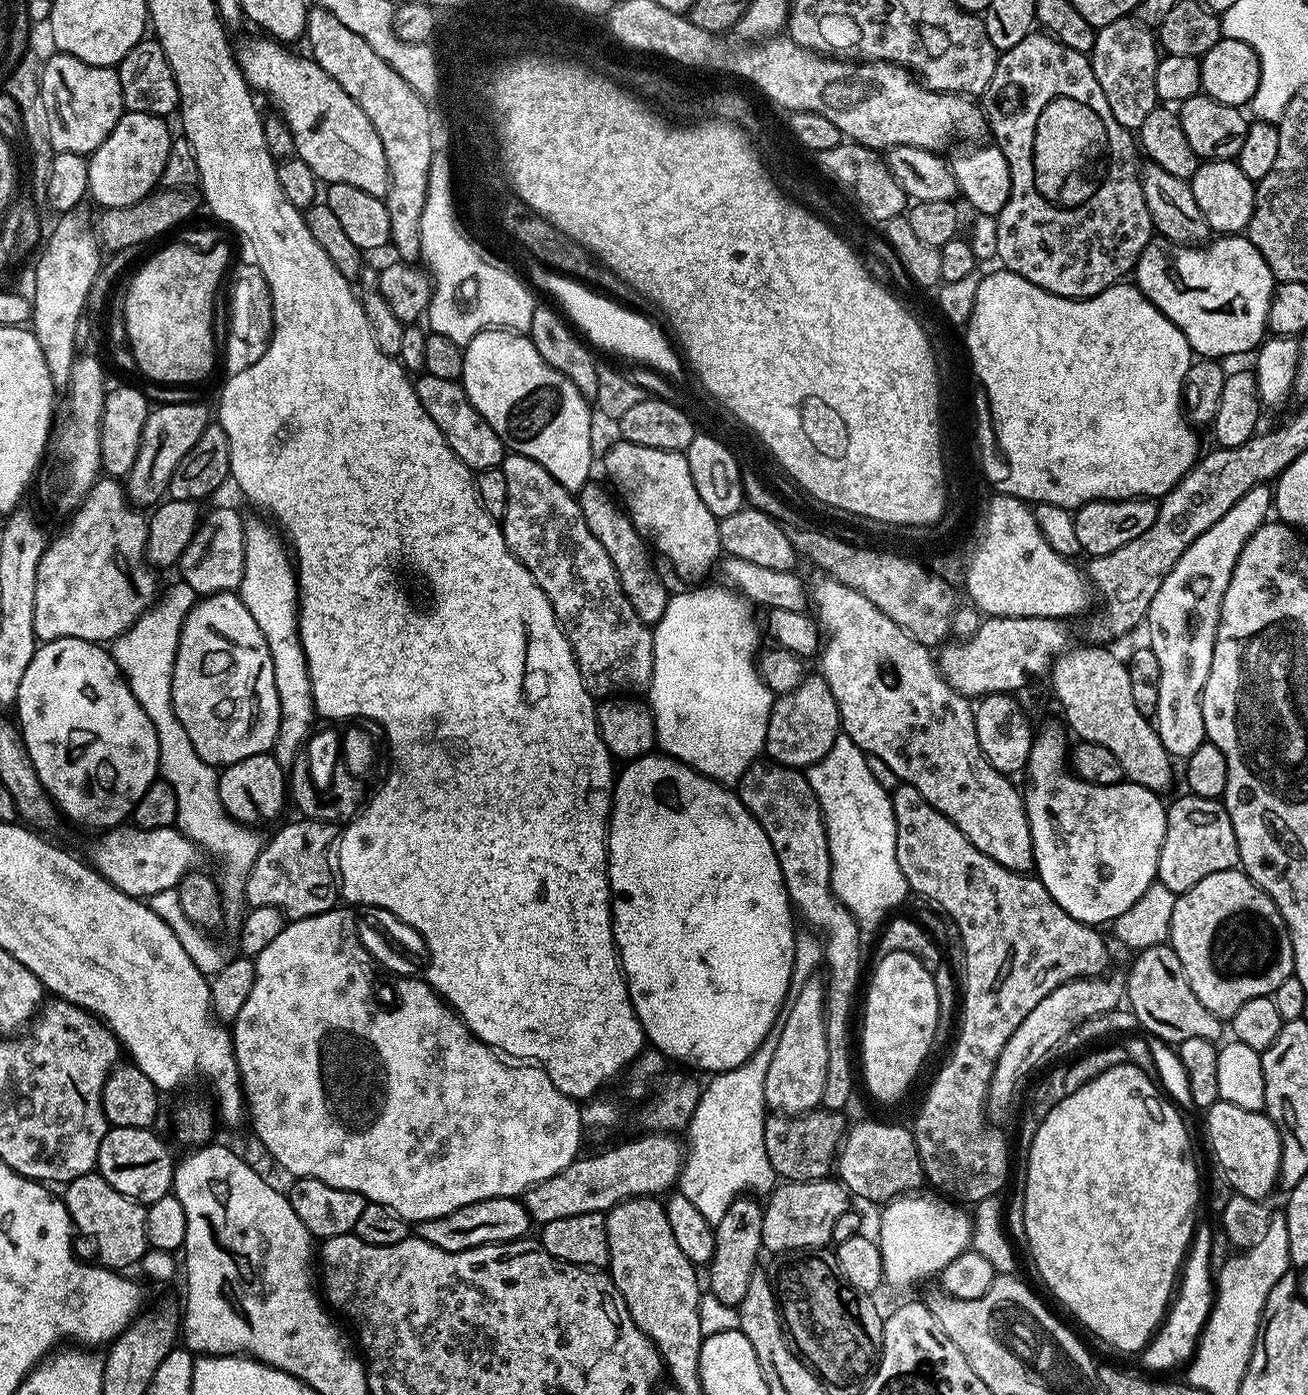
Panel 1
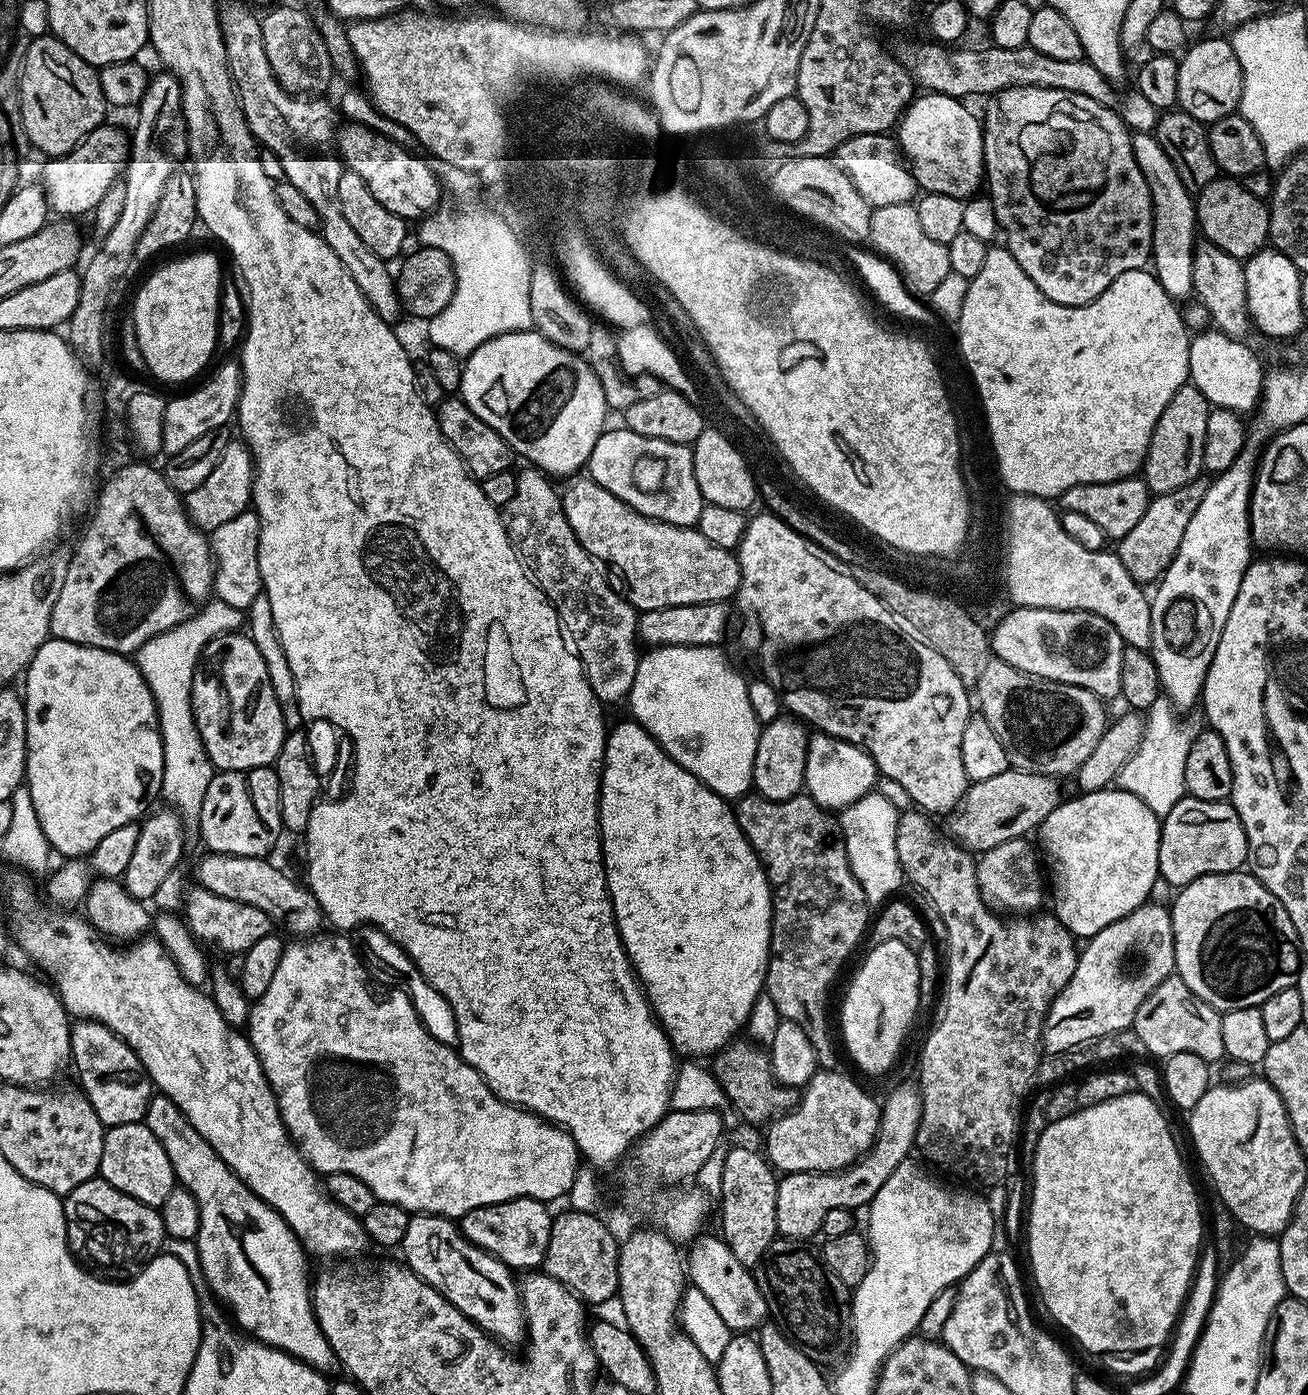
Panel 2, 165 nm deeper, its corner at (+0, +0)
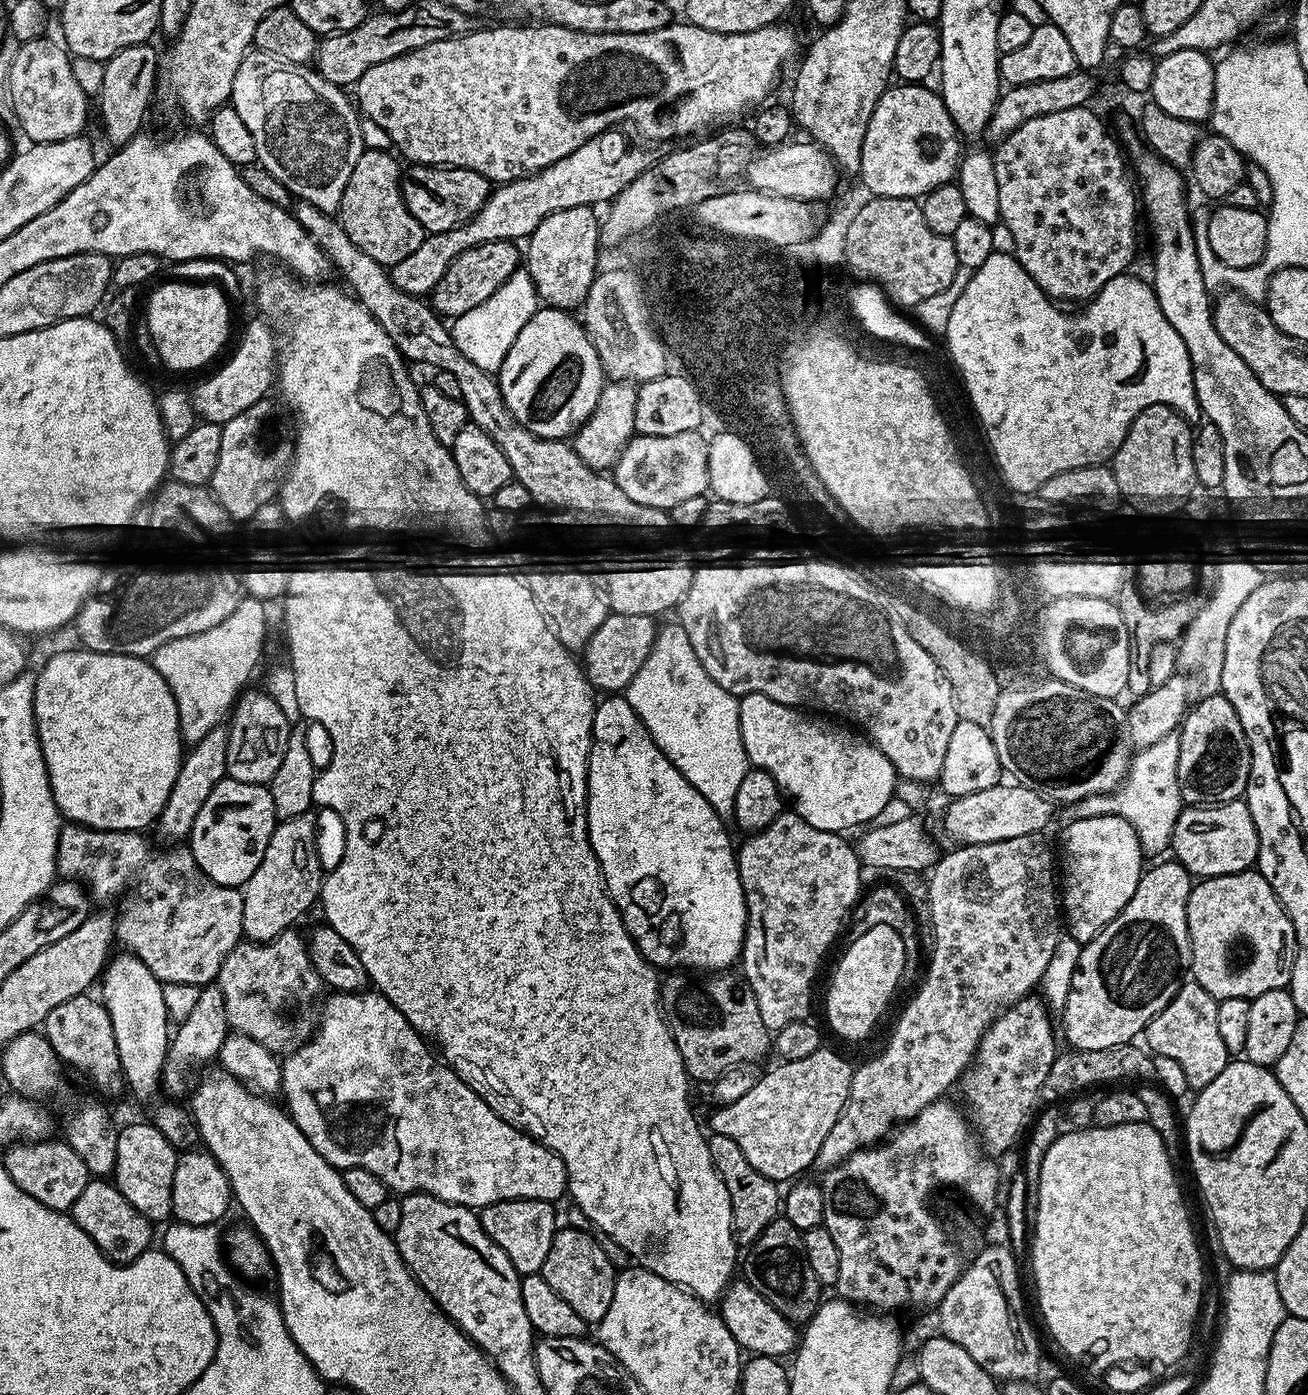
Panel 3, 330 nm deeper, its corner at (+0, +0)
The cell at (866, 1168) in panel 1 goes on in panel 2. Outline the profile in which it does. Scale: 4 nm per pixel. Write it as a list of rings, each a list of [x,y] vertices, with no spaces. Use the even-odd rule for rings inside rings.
[[[818,1070],[800,1092],[800,1100],[791,1112],[777,1116],[767,1125],[768,1137],[764,1140],[763,1155],[777,1173],[789,1172],[839,1172],[856,1163],[871,1149],[880,1129],[881,1105],[856,1080],[851,1080],[841,1070]]]

